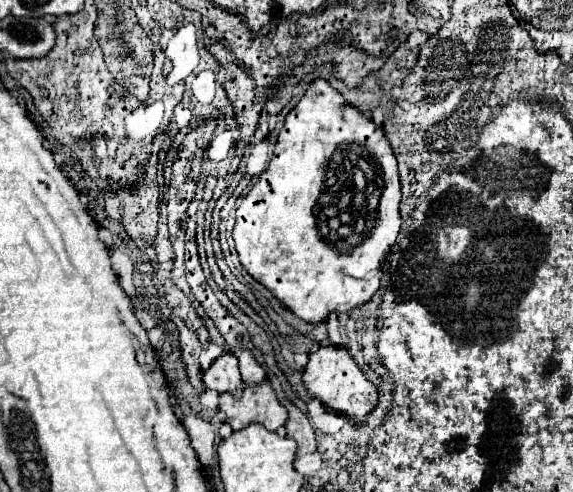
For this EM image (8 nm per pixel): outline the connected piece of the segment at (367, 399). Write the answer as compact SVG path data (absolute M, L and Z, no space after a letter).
M325 345L325 347L319 347L317 351L313 351L309 355L309 363L303 371L303 383L313 397L321 399L323 405L333 407L335 411L351 417L357 423L365 421L365 415L377 405L375 385L371 385L371 381L355 365L355 359L351 357L351 353L347 353L345 347Z

